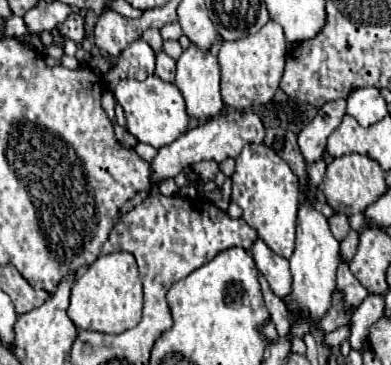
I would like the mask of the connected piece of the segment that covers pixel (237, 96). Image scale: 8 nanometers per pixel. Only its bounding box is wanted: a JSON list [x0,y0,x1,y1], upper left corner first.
[218,20,286,110]

